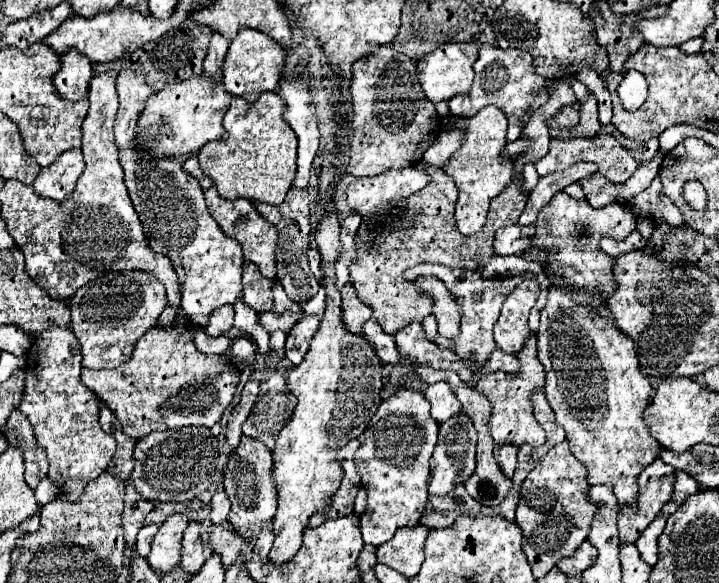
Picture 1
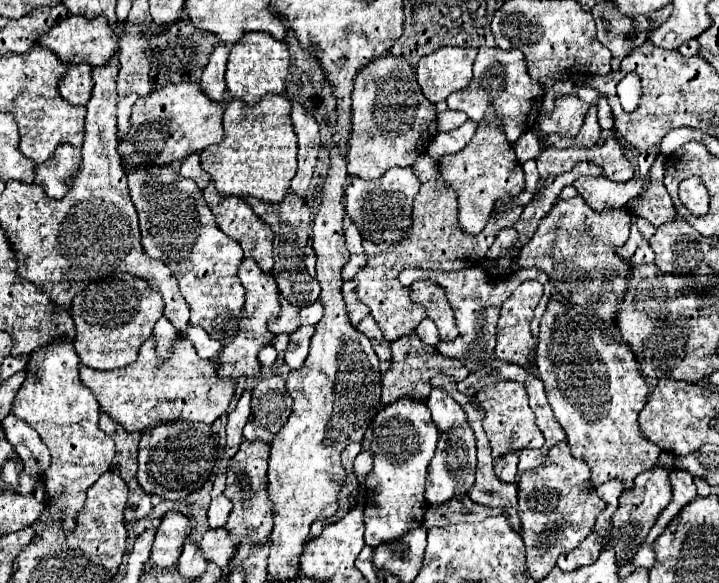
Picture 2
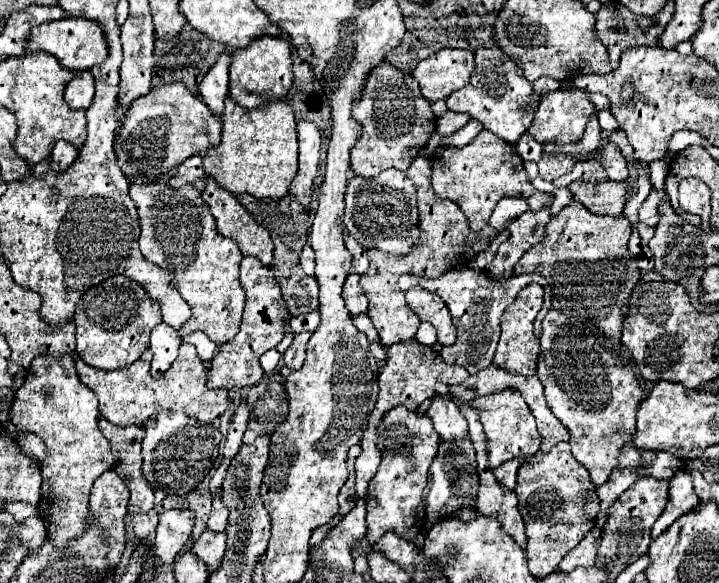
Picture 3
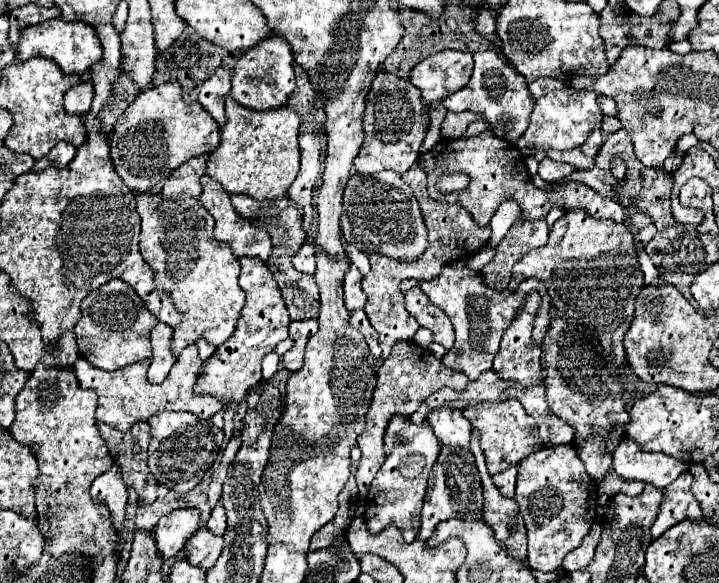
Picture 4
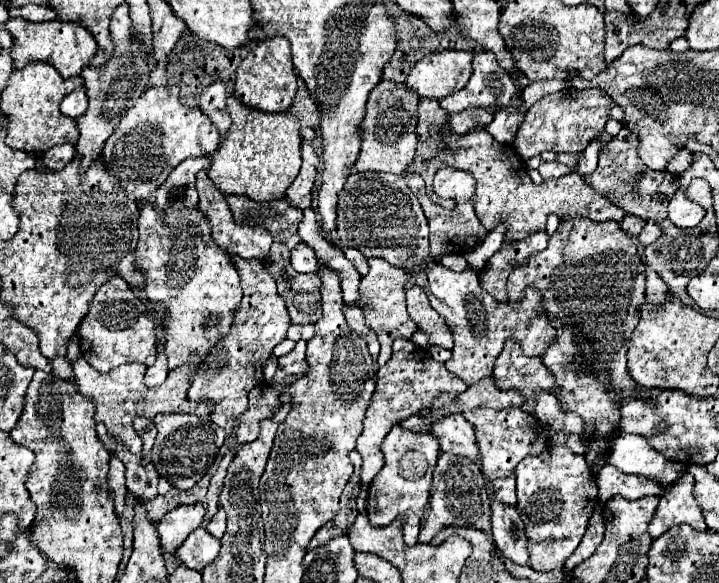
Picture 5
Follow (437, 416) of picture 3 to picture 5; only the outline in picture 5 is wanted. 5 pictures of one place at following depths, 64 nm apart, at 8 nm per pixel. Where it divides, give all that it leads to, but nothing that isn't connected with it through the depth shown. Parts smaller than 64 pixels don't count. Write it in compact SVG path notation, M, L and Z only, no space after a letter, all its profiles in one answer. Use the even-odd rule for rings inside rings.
M450 414L432 426L432 434L440 442L440 450L478 462L478 444L474 428L462 414Z

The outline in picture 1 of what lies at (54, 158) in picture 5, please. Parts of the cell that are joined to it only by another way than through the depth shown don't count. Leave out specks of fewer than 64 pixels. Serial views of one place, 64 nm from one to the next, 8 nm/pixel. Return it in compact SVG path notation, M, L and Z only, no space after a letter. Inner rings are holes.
M70 148L64 150L50 166L42 168L32 186L40 196L62 202L72 194L82 170L84 160L80 148Z

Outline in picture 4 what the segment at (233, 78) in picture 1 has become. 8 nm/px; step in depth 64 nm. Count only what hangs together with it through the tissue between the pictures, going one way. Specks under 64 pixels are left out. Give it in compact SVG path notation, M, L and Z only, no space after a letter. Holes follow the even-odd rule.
M268 36L254 48L250 48L236 64L232 76L232 98L252 110L272 110L286 106L292 90L296 88L294 80L294 56L290 44L282 36Z

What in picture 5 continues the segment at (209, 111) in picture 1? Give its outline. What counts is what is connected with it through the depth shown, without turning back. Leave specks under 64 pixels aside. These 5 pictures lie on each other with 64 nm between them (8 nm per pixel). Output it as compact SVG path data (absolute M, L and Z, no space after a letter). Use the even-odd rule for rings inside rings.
M178 86L148 88L138 102L122 116L110 140L104 144L102 162L108 174L118 178L122 188L138 202L146 202L168 178L172 168L190 156L210 156L220 144L220 134L204 118L200 108L186 108L178 100Z

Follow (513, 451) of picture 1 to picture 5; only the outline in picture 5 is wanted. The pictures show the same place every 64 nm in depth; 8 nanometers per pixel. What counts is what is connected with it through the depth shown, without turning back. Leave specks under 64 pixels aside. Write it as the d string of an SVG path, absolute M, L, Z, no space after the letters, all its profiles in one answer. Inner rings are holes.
M514 476L508 478L498 478L492 480L494 486L494 498L502 504L516 504L516 486L514 486Z

